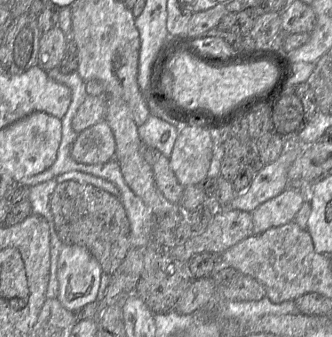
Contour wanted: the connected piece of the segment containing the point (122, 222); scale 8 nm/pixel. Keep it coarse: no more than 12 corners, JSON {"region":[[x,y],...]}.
{"region":[[86,183],[50,198],[63,245],[112,275],[130,246],[121,201]]}

